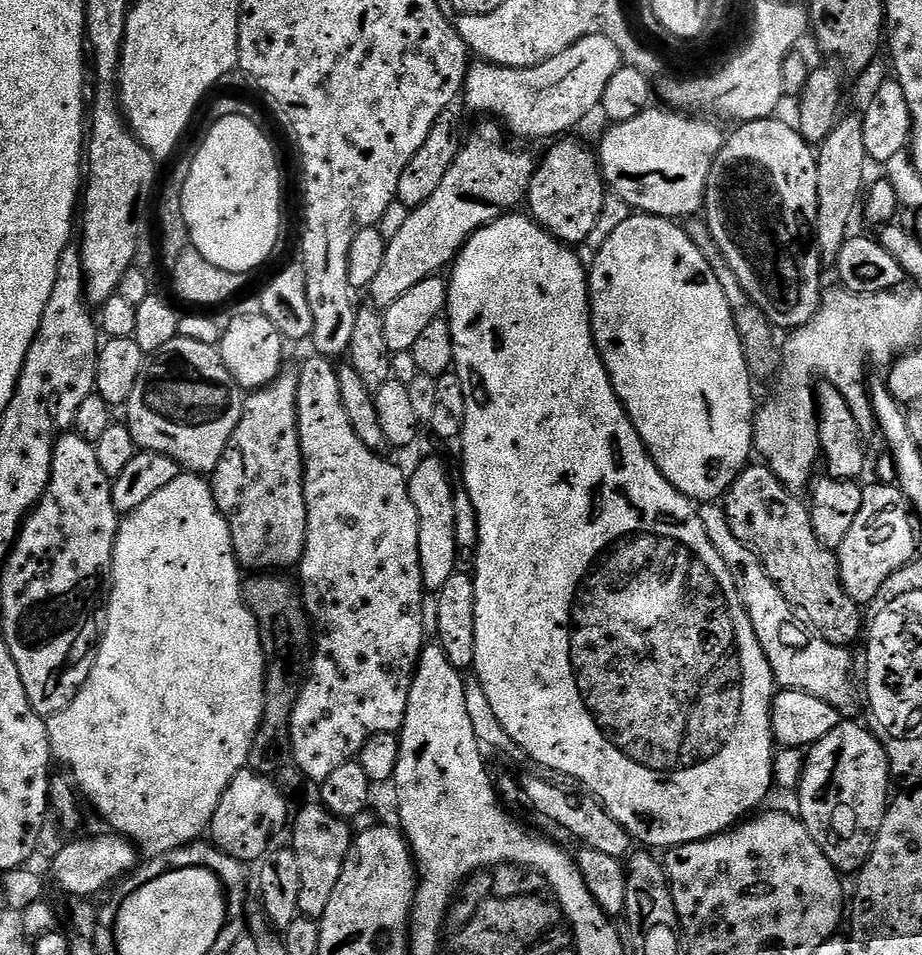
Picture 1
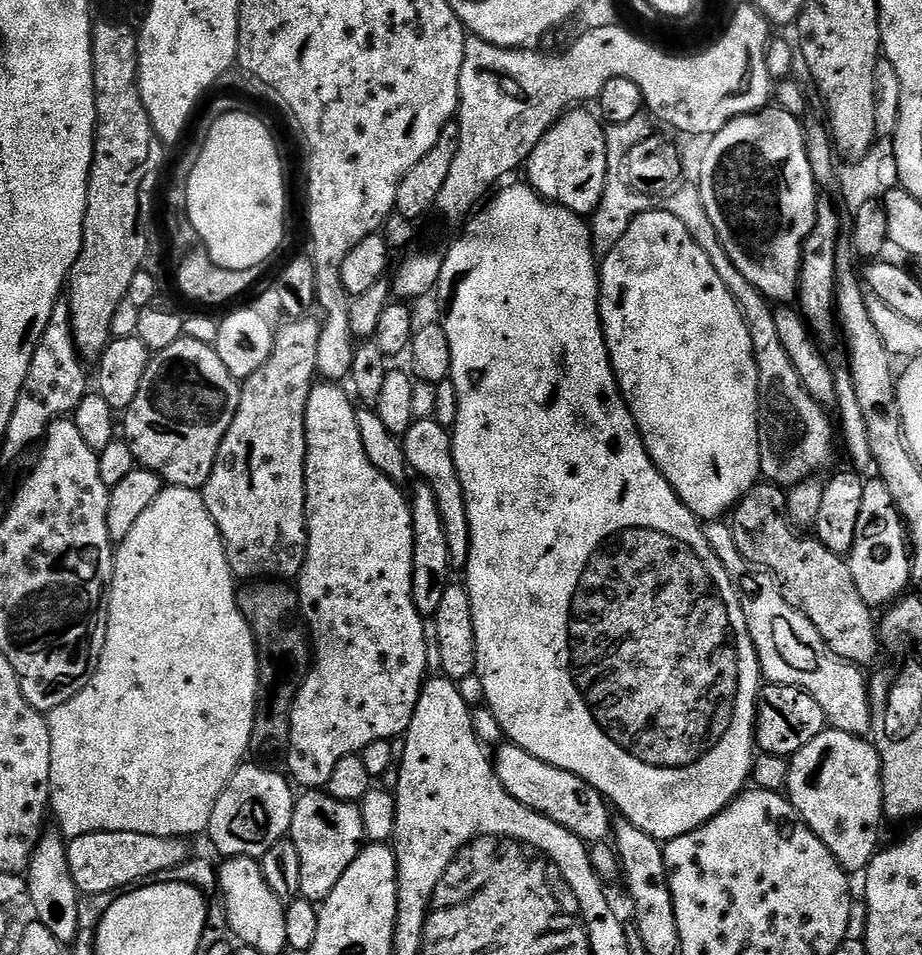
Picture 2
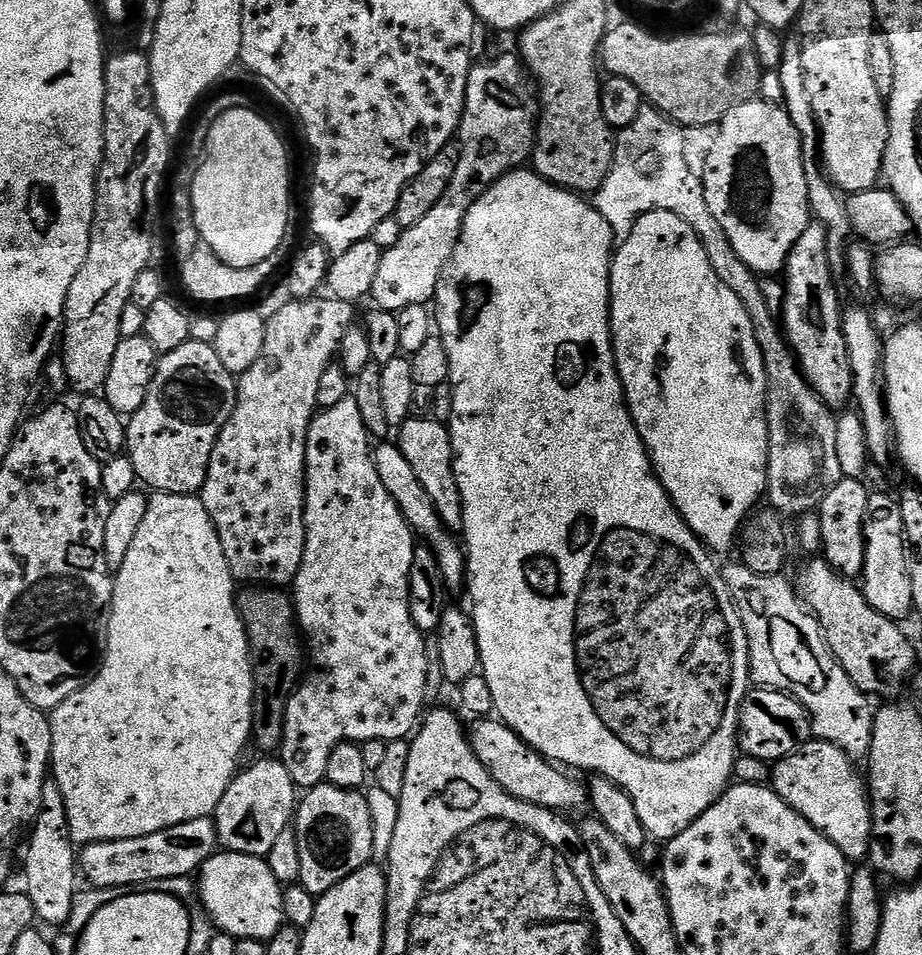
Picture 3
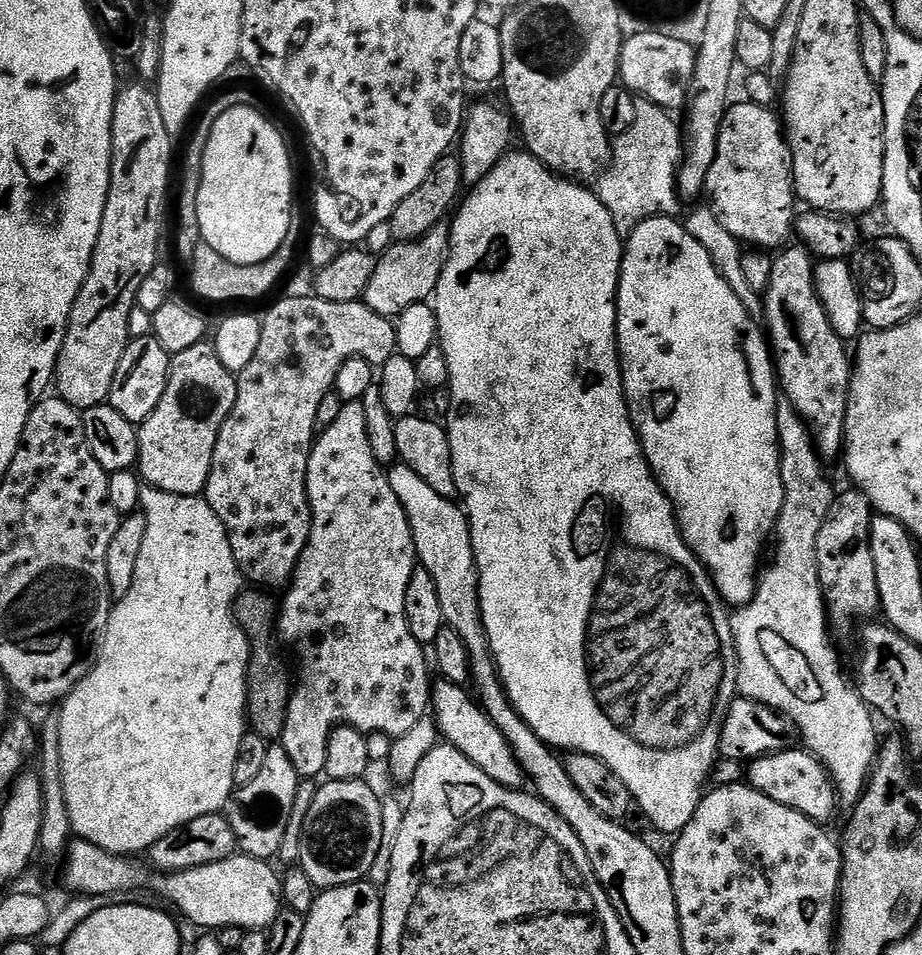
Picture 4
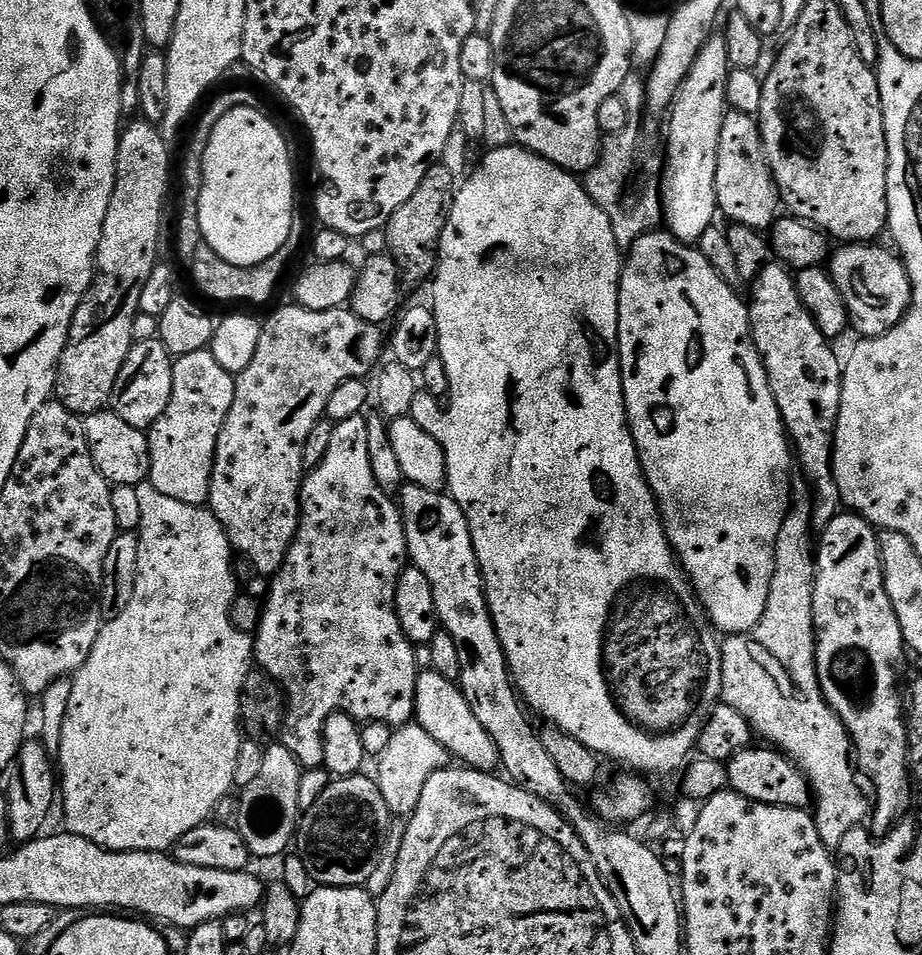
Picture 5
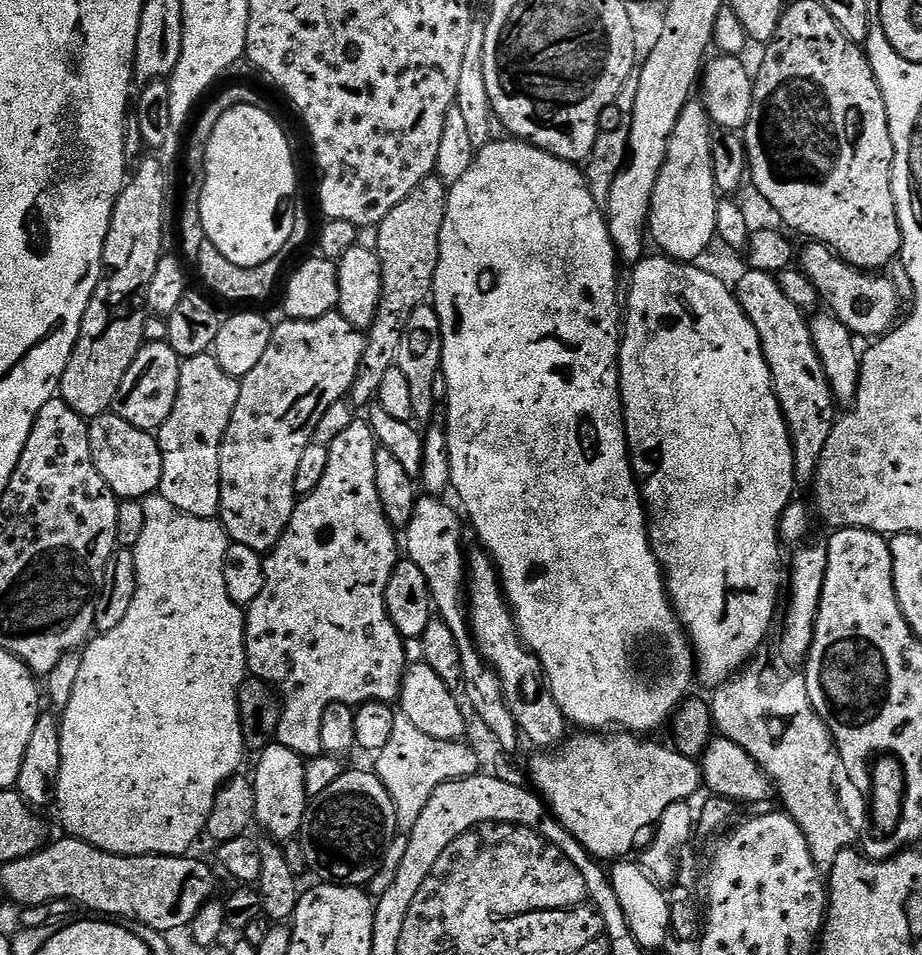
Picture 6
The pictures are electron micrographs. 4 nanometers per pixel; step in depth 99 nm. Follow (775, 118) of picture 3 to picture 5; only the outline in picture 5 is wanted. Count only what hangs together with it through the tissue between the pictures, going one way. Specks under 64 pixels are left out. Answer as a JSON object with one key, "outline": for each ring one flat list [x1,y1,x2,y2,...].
{"outline":[[729,110,722,122,722,134,718,142,718,166,716,167,716,207,721,213,729,216,732,224,742,224,761,230,771,229,778,219,778,211,781,207,780,192,776,189,776,183,772,177,770,166,766,162,764,143,760,133,760,121,756,116,745,112]]}

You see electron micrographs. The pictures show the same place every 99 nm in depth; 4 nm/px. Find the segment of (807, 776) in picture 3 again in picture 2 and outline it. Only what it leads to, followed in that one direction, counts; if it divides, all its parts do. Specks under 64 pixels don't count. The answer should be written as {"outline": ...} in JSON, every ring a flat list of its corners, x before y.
{"outline":[[829,727,814,742,806,742,802,750,790,757,788,765,788,801,798,810,798,814,818,834,818,838,834,854,834,858,849,874,863,873,868,863,881,847,880,820,885,819,882,798,882,778,880,777,880,755,871,739,846,734,842,730]]}

